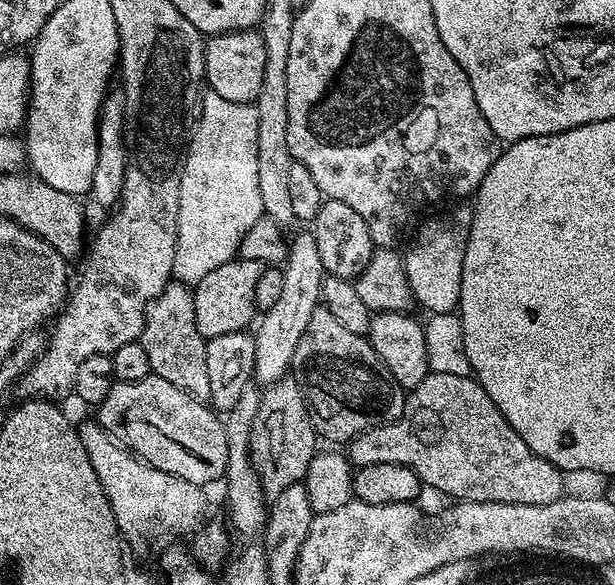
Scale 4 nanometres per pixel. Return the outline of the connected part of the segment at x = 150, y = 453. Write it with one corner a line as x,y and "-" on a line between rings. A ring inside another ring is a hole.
151,372
144,380
136,380
135,382
119,382
115,381
112,392
108,392
108,396
104,396
104,400
96,407
96,421
106,434
109,434
119,446
127,449
132,454
137,454
143,458
149,466
160,468
160,472
168,472
172,476
180,476
180,480
188,480
192,484
206,488
209,482
214,482
223,477
228,464
228,436
226,435
226,427
223,419
203,399
193,398
188,392
184,392
180,388
176,388
176,384
168,384
168,380
164,380
159,374

